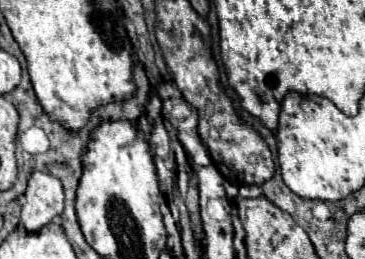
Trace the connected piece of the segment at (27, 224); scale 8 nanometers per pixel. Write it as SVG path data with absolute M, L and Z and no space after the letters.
M32 172L24 196L26 204L22 206L22 224L28 232L38 232L64 210L62 182L48 172Z

